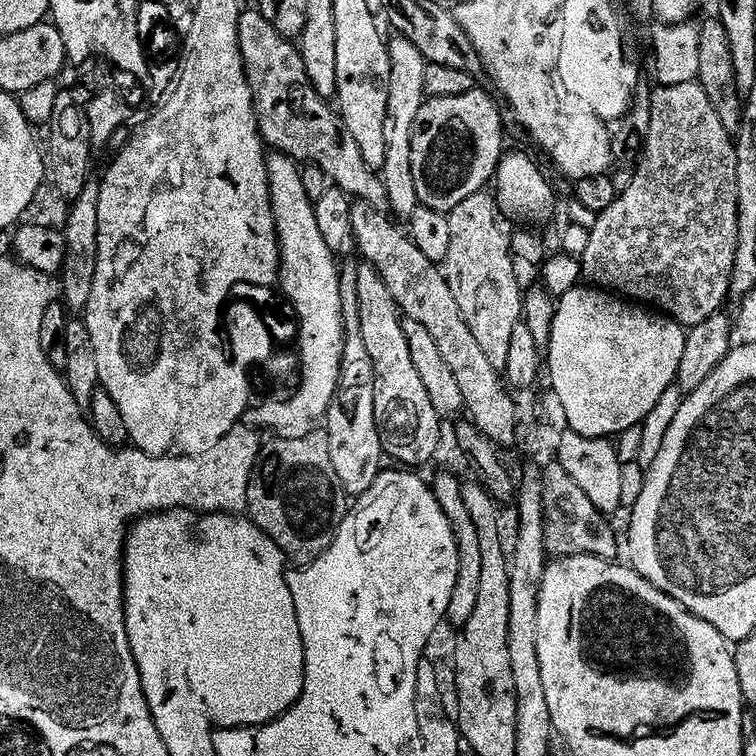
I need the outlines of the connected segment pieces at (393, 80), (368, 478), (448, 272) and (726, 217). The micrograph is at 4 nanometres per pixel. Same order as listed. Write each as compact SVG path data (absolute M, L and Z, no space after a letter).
M396 34L393 40L387 41L390 54L390 94L386 106L386 162L382 169L386 194L390 194L391 211L407 222L414 210L421 207L418 189L414 186L414 162L410 162L412 153L412 131L414 118L418 118L418 110L422 110L425 102L424 87L427 60L418 52L418 48L406 37Z
M345 263L341 267L339 289L341 291L344 320L344 349L342 350L342 366L340 381L336 387L336 397L326 413L328 428L326 439L330 450L330 462L334 466L334 474L338 474L338 482L344 487L349 497L358 498L374 486L380 476L382 465L386 460L384 447L376 429L376 375L374 362L370 362L370 350L366 350L365 339L361 334L361 308L358 306L358 266Z
M488 190L470 194L470 198L466 198L466 202L458 202L458 206L447 213L447 217L450 222L450 254L443 262L442 271L448 277L458 310L471 323L480 344L487 345L488 339L492 339L497 340L500 346L507 346L511 332L522 316L522 291L520 280L516 277L518 264L512 254L510 232L504 229L505 219L500 213L496 197Z
M698 82L684 85L666 85L657 87L652 95L652 117L649 130L642 143L644 157L628 184L628 189L621 191L615 202L606 211L595 217L595 224L590 228L590 246L586 246L586 254L582 257L582 276L589 285L603 288L621 298L651 306L665 316L672 317L685 329L698 326L698 322L706 322L706 318L717 315L720 308L730 300L732 275L734 274L734 254L738 254L738 170L736 169L736 146L733 137L722 126L722 118L718 118L718 110L714 110L714 102L706 94L706 90Z

